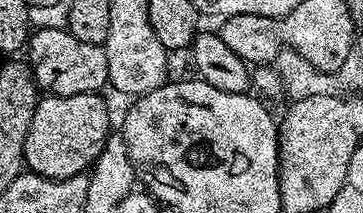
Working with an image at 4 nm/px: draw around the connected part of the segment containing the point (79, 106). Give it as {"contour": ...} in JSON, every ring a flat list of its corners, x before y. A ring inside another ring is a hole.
{"contour":[[92,93,40,98,25,137,23,161,26,170,46,179,68,179,84,174,103,155,107,136,113,131,111,115,103,104,103,97]]}

